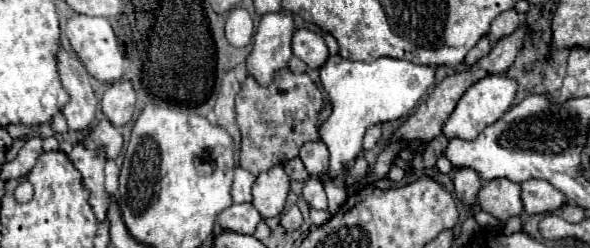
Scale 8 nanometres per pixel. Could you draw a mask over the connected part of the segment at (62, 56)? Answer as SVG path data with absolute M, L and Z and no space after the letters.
M63 46L57 50L55 58L57 58L61 84L71 98L61 112L71 130L85 132L95 120L95 112L99 106L89 82L89 74L83 62L77 56L73 56L69 50L65 50Z

